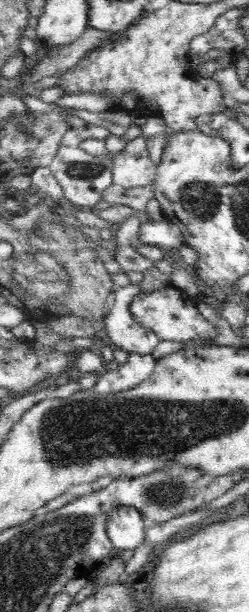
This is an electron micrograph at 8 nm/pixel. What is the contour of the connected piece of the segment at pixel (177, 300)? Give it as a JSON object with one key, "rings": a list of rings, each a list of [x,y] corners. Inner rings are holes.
{"rings":[[[172,285],[135,295],[129,305],[129,310],[137,324],[154,330],[160,340],[173,342],[186,342],[194,338],[211,340],[219,334],[217,328],[199,313],[195,298]]]}

